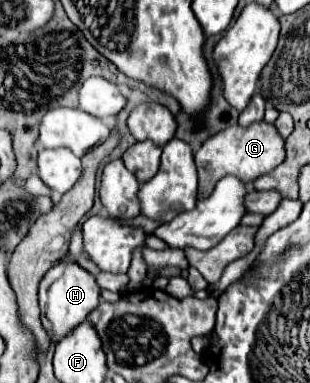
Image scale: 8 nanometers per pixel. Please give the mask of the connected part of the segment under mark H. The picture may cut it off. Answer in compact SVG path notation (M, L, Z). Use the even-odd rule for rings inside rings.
M75 261L67 263L57 263L51 267L51 271L43 277L39 285L39 303L45 305L43 313L51 323L51 335L55 341L63 339L77 323L85 321L87 315L97 307L99 303L99 285L91 273L87 273L83 267L79 267Z

